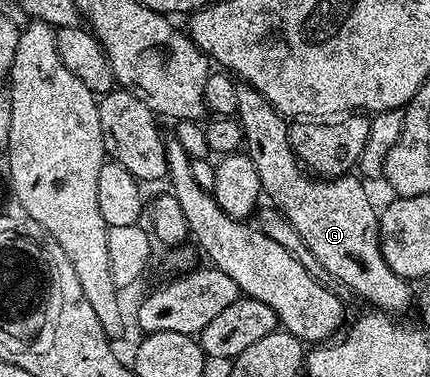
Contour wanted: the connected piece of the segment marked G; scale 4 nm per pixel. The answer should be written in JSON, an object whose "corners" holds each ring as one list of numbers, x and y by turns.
{"corners":[[242,81,236,82,237,89,237,109,235,110,234,118,238,120,240,127,243,130,243,145,245,146,245,154,249,157,249,161,253,161,253,166,257,169,257,177,261,177,261,192,264,196,271,198,270,206,279,214,285,216,293,225,293,229,301,237,301,241,305,241,305,245,309,249,309,253,313,253,313,257,317,257,317,261,321,261,321,265,325,265,325,269,329,269,329,273,333,277,337,277,337,281,342,283,342,286,347,291,351,290,353,294,360,295,367,303,372,303,372,308,378,309,384,313,396,313,395,311,407,311,413,307,413,299,411,303,411,287,412,284,408,280,403,279,397,273,393,273,389,269,389,265,385,265,385,257,379,252,379,221,377,218,377,207,371,204,371,199,367,196,367,191,364,180,356,177,354,174,338,175,335,179,324,179,316,177,314,174,308,173,299,158,295,156,295,150,291,147,291,132,289,130,288,120,279,110,273,105,269,105,269,101,265,101,265,97,257,89,253,89,249,84]]}

